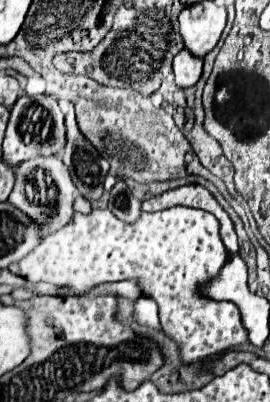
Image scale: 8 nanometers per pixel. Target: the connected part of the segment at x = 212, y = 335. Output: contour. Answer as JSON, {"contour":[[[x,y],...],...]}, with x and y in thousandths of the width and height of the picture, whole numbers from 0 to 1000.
{"contour":[[[626,517],[604,527],[544,532],[530,527],[522,542],[493,557],[463,557],[419,537],[411,522],[344,522],[337,532],[278,532],[278,547],[226,567],[219,577],[174,587],[144,612],[100,632],[70,662],[78,687],[107,701],[189,701],[204,711],[248,711],[278,731],[307,731],[356,709],[356,701],[426,701],[507,692],[522,706],[530,736],[567,741],[589,756],[589,796],[596,816],[619,836],[633,836],[670,861],[670,896],[678,900],[730,900],[774,881],[819,876],[856,861],[893,861],[915,851],[915,826],[900,821],[885,766],[856,751],[796,751],[752,746],[737,736],[737,706],[781,697],[811,667],[841,652],[841,622],[811,597],[811,552],[796,537],[722,522],[722,517]]]}

